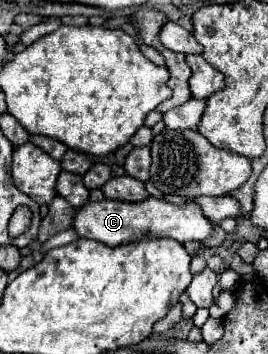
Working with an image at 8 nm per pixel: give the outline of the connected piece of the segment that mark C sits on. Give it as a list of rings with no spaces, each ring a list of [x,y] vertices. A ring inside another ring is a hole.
[[[148,197],[148,199],[136,201],[136,203],[114,201],[114,199],[86,203],[76,211],[74,221],[72,221],[72,229],[78,233],[78,237],[96,239],[110,247],[126,243],[126,241],[136,241],[146,233],[152,233],[158,237],[172,237],[180,243],[186,243],[186,241],[204,243],[212,237],[214,225],[216,223],[204,215],[202,207],[196,201],[186,201],[184,205],[174,205],[164,199],[156,199],[156,197]]]

